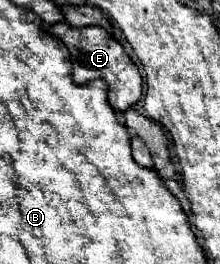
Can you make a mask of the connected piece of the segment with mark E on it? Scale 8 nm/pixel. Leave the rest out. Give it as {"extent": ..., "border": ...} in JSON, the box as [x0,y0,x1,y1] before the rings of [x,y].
{"extent":[49,23,143,111],"border":[[[55,23],[49,27],[49,33],[59,37],[67,45],[73,59],[73,81],[77,85],[93,79],[105,79],[109,85],[109,103],[115,111],[125,111],[139,101],[143,93],[143,79],[139,67],[125,53],[123,45],[115,41],[103,27],[69,27],[65,23]]]}

